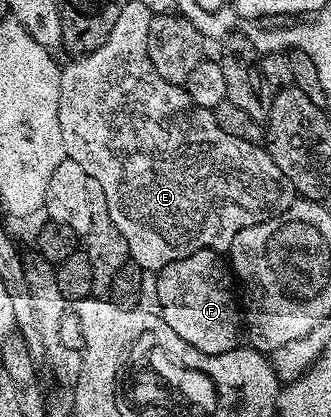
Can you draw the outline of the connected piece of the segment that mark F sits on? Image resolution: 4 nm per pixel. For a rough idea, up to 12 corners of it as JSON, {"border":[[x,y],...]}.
{"border":[[195,250],[157,272],[159,315],[203,354],[238,347],[226,257]]}

